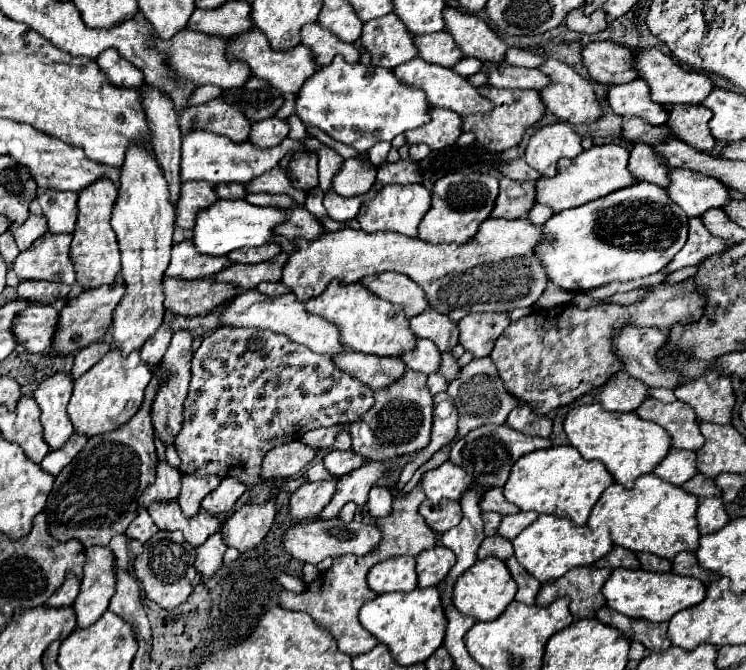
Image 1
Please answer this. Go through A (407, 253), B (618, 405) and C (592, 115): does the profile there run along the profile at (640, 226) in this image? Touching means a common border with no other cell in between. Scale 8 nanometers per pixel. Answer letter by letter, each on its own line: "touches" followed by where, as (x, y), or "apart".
A: touches (545, 268)
B: apart
C: apart

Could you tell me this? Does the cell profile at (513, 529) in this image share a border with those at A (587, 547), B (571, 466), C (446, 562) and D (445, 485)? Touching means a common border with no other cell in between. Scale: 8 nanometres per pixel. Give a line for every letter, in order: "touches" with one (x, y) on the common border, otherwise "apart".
A: touches (524, 529)
B: touches (532, 510)
C: apart
D: apart

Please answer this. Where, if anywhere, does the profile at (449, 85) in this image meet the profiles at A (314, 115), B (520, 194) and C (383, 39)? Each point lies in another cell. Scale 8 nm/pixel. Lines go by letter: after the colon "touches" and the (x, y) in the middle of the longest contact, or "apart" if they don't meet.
A: touches (412, 85)
B: apart
C: touches (404, 63)

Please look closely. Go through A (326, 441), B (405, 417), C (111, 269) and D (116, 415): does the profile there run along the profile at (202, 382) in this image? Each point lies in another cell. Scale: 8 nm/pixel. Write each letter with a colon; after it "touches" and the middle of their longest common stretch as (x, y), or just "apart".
A: touches (325, 426)
B: touches (367, 410)
C: apart
D: apart

